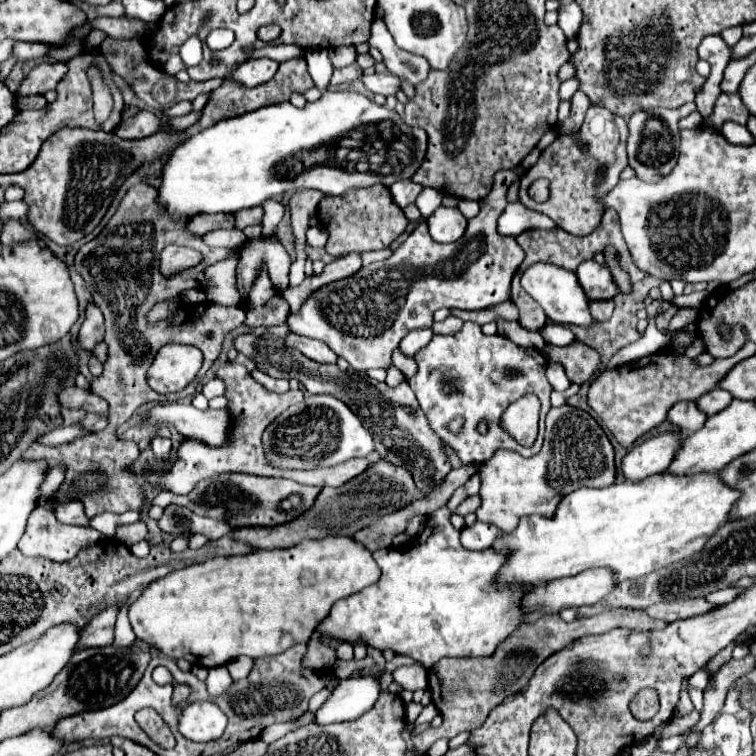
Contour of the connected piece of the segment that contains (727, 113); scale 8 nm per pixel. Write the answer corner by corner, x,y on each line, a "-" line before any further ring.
721,94
717,98
713,114
709,118
705,118
703,122
707,122
709,126
715,126
715,128
721,128
727,120
745,124
747,116
749,116
749,110
743,106
739,94

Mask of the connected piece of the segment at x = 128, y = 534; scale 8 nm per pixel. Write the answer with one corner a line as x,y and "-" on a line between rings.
143,522
121,526
121,528
117,528
117,534
115,534
115,538
119,542
123,542
125,546
133,546
133,544
145,540
145,536
147,536
147,526

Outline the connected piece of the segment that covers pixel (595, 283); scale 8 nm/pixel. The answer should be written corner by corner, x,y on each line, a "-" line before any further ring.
587,260
575,270
575,274
577,274
581,288
585,290
589,300
611,300
611,298
615,298
617,284
615,284
607,266
597,264
595,260

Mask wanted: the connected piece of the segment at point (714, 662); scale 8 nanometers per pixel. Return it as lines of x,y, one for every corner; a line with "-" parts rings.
735,642
734,644
730,644
723,650
721,650
717,655
715,655
705,666
707,668
707,672
709,672
709,682
713,677
713,674
717,672
717,670
725,663
727,663
732,658
732,651
734,646
737,644
741,644
741,642

